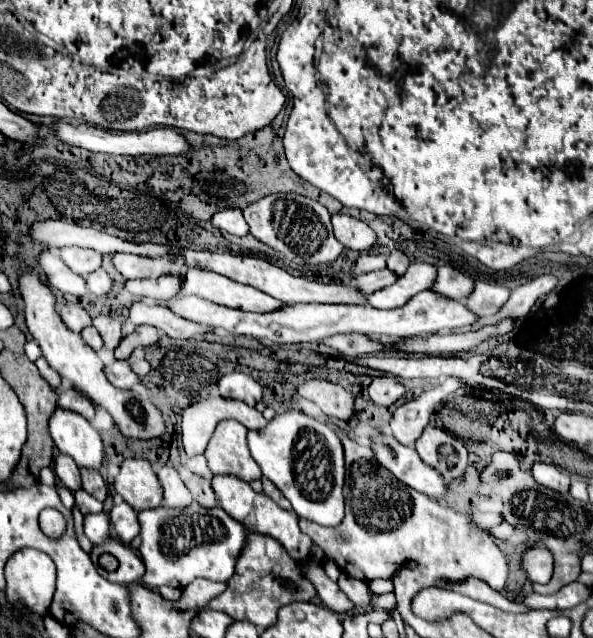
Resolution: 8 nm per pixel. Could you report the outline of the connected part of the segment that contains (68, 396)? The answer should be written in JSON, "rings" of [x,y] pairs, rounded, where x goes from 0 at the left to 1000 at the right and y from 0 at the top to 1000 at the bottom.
{"rings":[[[108,605],[98,608],[98,636],[111,639],[111,643],[125,643],[132,649],[138,649],[145,658],[159,658],[159,633],[128,608],[121,605]]]}

